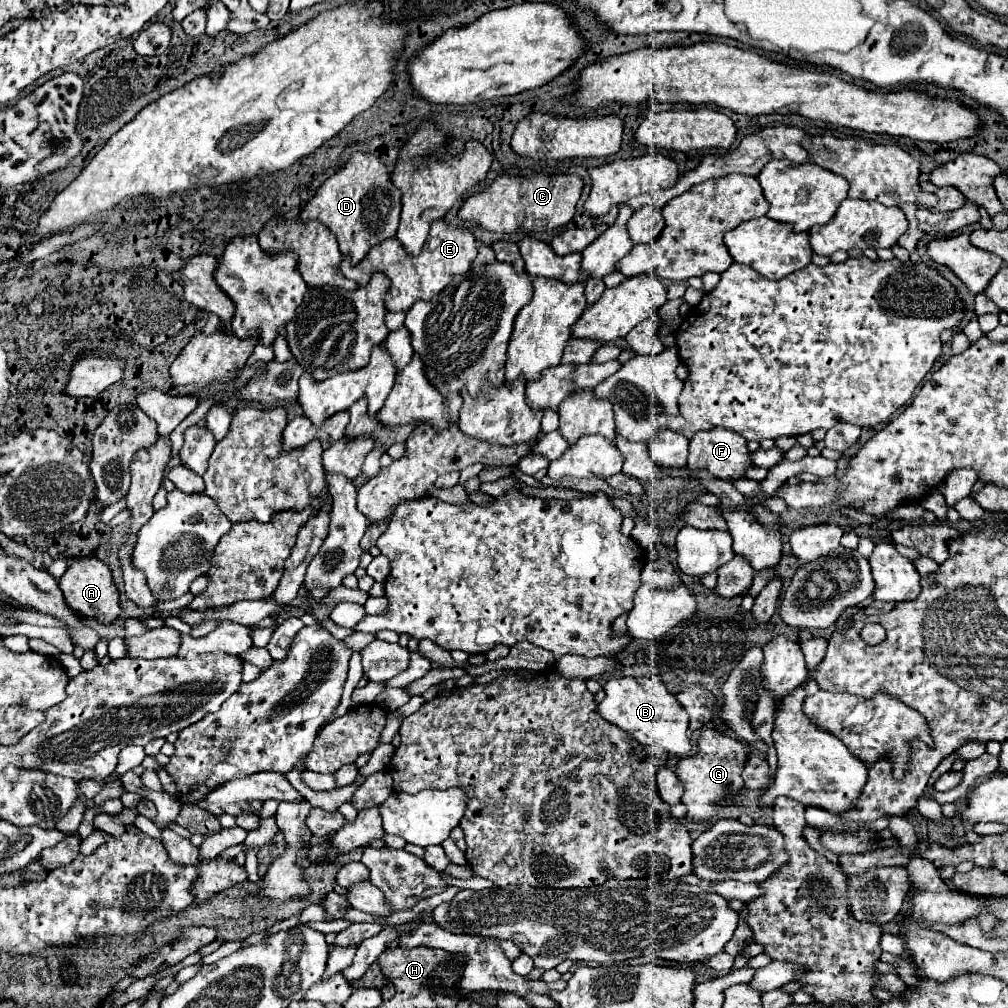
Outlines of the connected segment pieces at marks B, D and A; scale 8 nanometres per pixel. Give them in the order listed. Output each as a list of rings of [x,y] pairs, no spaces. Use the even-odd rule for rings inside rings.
[[[645,674],[641,678],[631,678],[631,676],[611,678],[603,686],[603,690],[607,696],[597,706],[597,712],[607,722],[619,726],[627,734],[631,734],[637,742],[657,744],[657,746],[665,748],[669,754],[685,756],[691,750],[691,742],[687,738],[689,716],[657,674]]]
[[[355,152],[341,170],[317,188],[315,196],[305,204],[301,220],[317,220],[325,224],[335,234],[341,254],[351,254],[351,260],[357,264],[375,244],[397,234],[399,214],[401,190],[393,186],[387,166],[373,154]]]
[[[95,556],[73,560],[67,568],[67,572],[61,576],[59,586],[63,590],[65,602],[79,614],[97,618],[103,624],[111,624],[121,616],[121,604],[119,604],[119,588],[113,582],[111,570],[105,562],[97,560]]]

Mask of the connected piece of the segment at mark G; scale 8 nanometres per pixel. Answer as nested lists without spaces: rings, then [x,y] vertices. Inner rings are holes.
[[[703,730],[701,732],[699,742],[697,742],[697,752],[693,756],[679,760],[675,766],[675,774],[679,776],[683,790],[685,790],[681,796],[681,802],[689,810],[685,822],[707,820],[717,810],[715,804],[721,798],[729,796],[731,792],[737,794],[743,790],[741,770],[745,766],[745,760],[747,760],[747,754],[745,754],[745,746],[741,744],[741,740],[731,738],[731,736],[717,732],[717,730]]]

